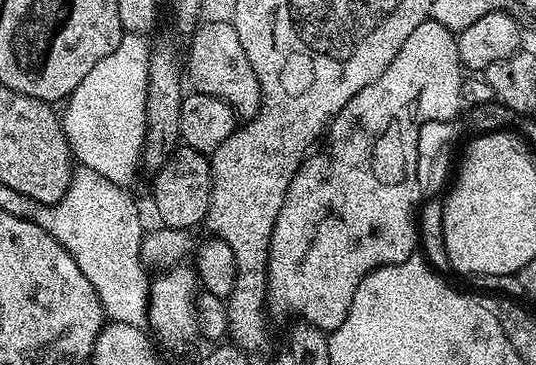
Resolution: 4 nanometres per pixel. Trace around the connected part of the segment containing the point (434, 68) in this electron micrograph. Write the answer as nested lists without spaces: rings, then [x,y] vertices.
[[[430,18],[424,20],[419,26],[415,26],[415,31],[408,36],[407,42],[403,42],[399,54],[395,54],[395,58],[391,58],[391,66],[387,66],[387,70],[383,70],[383,74],[379,74],[379,78],[375,78],[375,82],[371,82],[371,86],[363,86],[363,90],[359,90],[359,94],[355,94],[355,98],[351,98],[351,102],[347,102],[347,106],[343,106],[343,110],[339,110],[339,114],[333,117],[323,140],[325,149],[322,152],[314,151],[312,154],[306,155],[305,159],[301,161],[301,165],[297,167],[295,178],[291,178],[291,186],[287,186],[287,194],[283,198],[279,218],[275,218],[275,230],[271,234],[271,246],[269,247],[269,288],[267,291],[267,308],[274,317],[276,317],[275,315],[297,316],[293,318],[300,318],[304,323],[313,324],[327,334],[333,332],[341,325],[343,318],[347,318],[347,310],[355,298],[355,290],[367,273],[374,272],[376,268],[382,268],[388,264],[398,264],[404,260],[410,260],[415,255],[415,248],[413,248],[415,211],[409,205],[409,199],[411,199],[411,182],[413,181],[411,154],[413,153],[413,144],[417,141],[417,124],[419,118],[429,116],[448,116],[453,120],[463,108],[462,81],[463,69],[456,35],[447,26]]]

